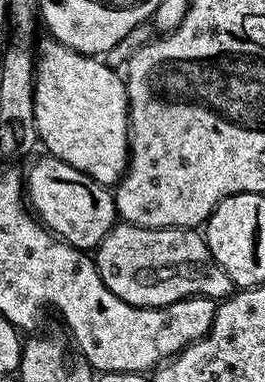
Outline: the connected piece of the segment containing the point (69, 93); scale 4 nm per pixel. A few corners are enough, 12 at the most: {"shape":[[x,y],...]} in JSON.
{"shape":[[51,37],[34,121],[51,158],[115,185],[128,170],[125,76]]}

